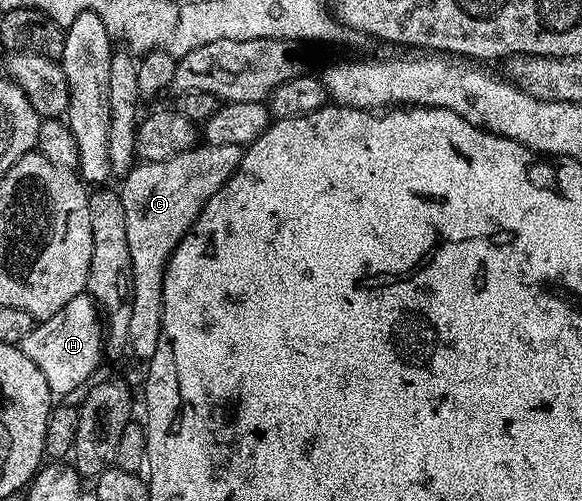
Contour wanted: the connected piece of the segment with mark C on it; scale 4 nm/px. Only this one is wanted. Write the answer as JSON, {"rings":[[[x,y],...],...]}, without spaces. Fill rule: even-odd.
{"rings":[[[199,144],[193,150],[172,156],[163,162],[139,161],[133,170],[120,182],[120,193],[124,204],[124,225],[128,232],[128,253],[132,255],[132,276],[134,295],[132,296],[132,320],[128,320],[128,350],[142,360],[156,356],[156,344],[160,344],[162,331],[162,285],[166,275],[166,265],[170,263],[170,253],[194,227],[204,204],[238,171],[243,147],[236,144],[208,146]]]}

